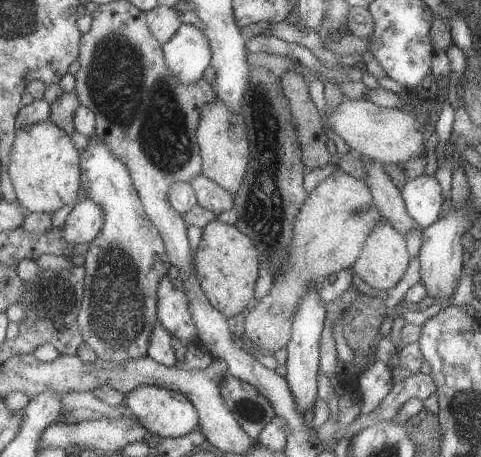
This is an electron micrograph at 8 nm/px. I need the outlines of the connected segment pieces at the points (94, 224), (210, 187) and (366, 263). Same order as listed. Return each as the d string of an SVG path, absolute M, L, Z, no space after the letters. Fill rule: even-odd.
M81 198L63 227L67 242L75 245L91 243L102 231L105 218L103 208L97 202Z
M202 174L189 180L188 184L196 195L197 205L214 214L220 214L233 207L233 195L221 189L214 181L208 180Z
M378 223L361 248L359 256L353 262L353 273L361 279L365 288L372 292L376 290L389 290L396 286L406 271L410 258L407 253L405 238L390 225Z

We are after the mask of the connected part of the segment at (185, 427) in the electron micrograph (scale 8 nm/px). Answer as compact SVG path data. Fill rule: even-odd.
M154 385L137 386L125 395L124 406L132 416L138 419L137 422L142 428L155 436L176 438L199 429L198 415L193 404L183 394L167 388Z

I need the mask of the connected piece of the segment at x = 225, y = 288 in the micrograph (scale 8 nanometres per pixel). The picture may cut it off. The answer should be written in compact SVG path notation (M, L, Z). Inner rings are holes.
M219 221L207 222L202 229L202 241L195 253L195 273L201 290L211 307L226 319L244 313L254 298L258 277L257 252L245 233Z

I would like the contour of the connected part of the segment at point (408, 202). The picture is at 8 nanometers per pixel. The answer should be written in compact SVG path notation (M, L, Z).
M425 174L406 181L400 194L407 214L421 229L430 226L443 213L443 196L432 176Z

